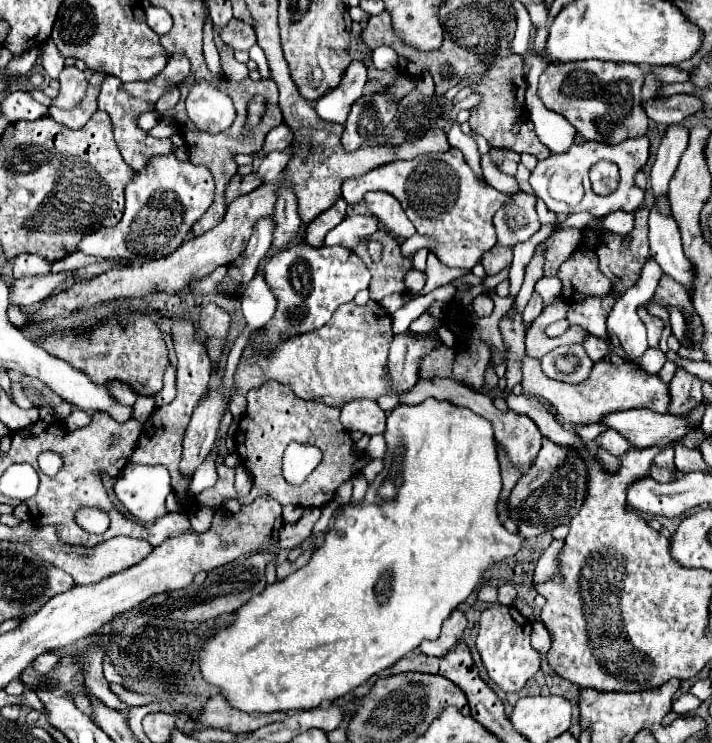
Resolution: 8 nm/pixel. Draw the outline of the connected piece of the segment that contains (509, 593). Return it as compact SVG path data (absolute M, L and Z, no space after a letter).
M502 584L498 588L498 602L500 604L512 604L514 598L516 598L516 588L512 584Z

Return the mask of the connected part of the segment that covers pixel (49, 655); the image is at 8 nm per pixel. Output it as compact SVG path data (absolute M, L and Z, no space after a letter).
M46 652L46 654L40 654L34 662L34 668L42 674L50 674L52 670L56 670L60 666L60 656L56 656L54 652Z

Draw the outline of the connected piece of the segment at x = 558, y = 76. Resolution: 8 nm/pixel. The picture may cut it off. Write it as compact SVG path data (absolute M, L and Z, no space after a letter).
M602 60L548 64L538 82L538 98L548 110L562 114L586 140L616 144L648 130L648 116L640 102L642 84L644 70L634 64Z

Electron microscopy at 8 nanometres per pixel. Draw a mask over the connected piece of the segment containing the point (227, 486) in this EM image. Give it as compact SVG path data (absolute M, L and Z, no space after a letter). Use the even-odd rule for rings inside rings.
M266 382L260 388L252 388L246 394L248 412L240 420L236 432L236 452L240 456L240 464L252 476L252 488L248 495L240 496L235 490L235 468L224 464L217 465L218 481L214 487L202 491L197 502L206 506L220 506L224 500L234 498L241 505L248 505L256 498L268 494L282 506L302 504L304 508L320 508L328 504L336 488L350 480L354 474L360 474L362 468L372 460L366 452L356 450L356 444L348 430L344 430L340 420L340 410L324 406L316 400L298 398L288 386L280 382ZM290 442L314 444L322 450L322 462L312 472L312 482L304 482L302 486L290 486L282 476L282 452Z

